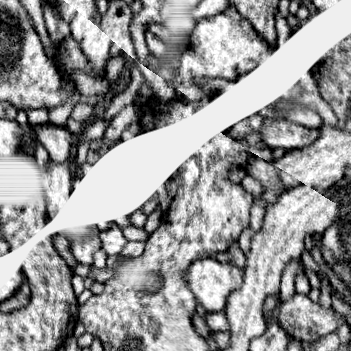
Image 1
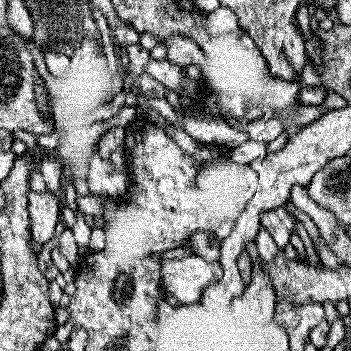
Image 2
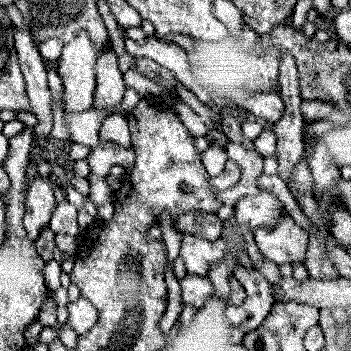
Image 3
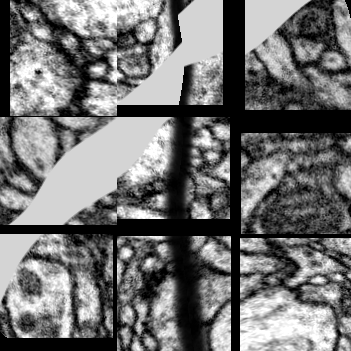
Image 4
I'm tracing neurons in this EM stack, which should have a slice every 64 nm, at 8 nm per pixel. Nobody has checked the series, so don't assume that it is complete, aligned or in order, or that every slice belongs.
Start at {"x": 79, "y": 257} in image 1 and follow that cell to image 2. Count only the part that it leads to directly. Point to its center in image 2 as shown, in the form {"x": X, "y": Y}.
{"x": 61, "y": 262}

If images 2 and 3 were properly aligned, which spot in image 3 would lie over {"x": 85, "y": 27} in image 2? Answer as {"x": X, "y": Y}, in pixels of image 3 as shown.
{"x": 83, "y": 5}

